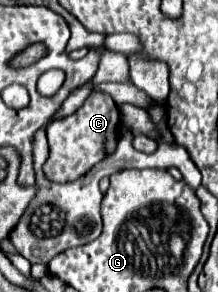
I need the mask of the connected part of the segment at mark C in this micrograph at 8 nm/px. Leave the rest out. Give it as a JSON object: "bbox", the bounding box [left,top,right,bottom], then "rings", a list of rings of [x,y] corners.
{"bbox":[42,90,122,182],"rings":[[[94,90],[84,106],[80,106],[74,114],[64,116],[60,120],[52,120],[46,128],[50,154],[42,166],[44,176],[50,182],[72,182],[84,176],[92,166],[114,154],[118,140],[122,134],[122,114],[118,104],[104,92]]]}

